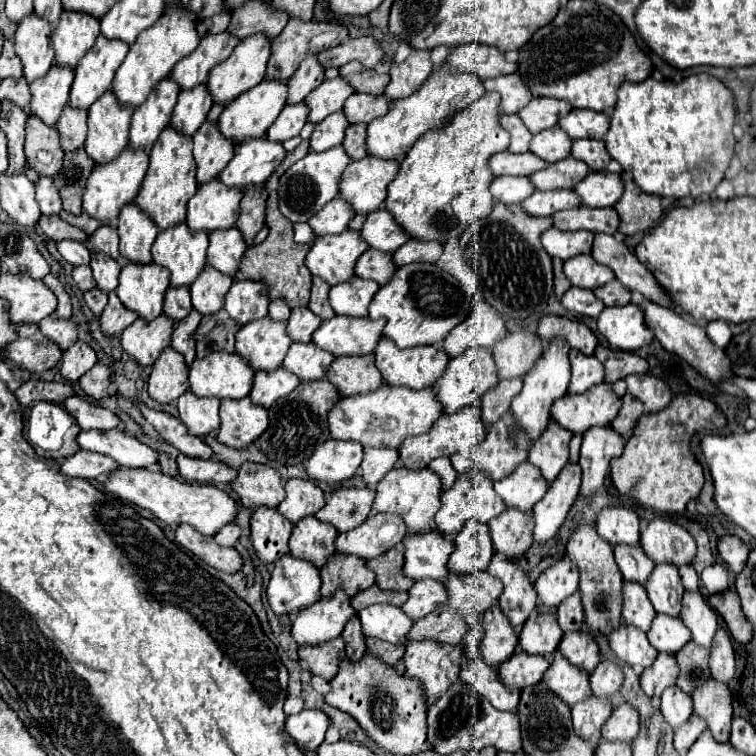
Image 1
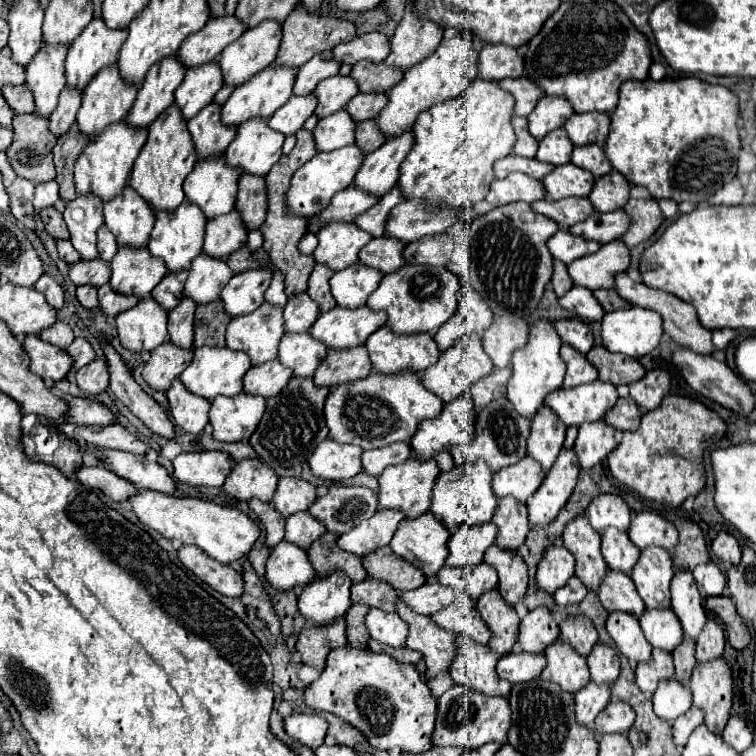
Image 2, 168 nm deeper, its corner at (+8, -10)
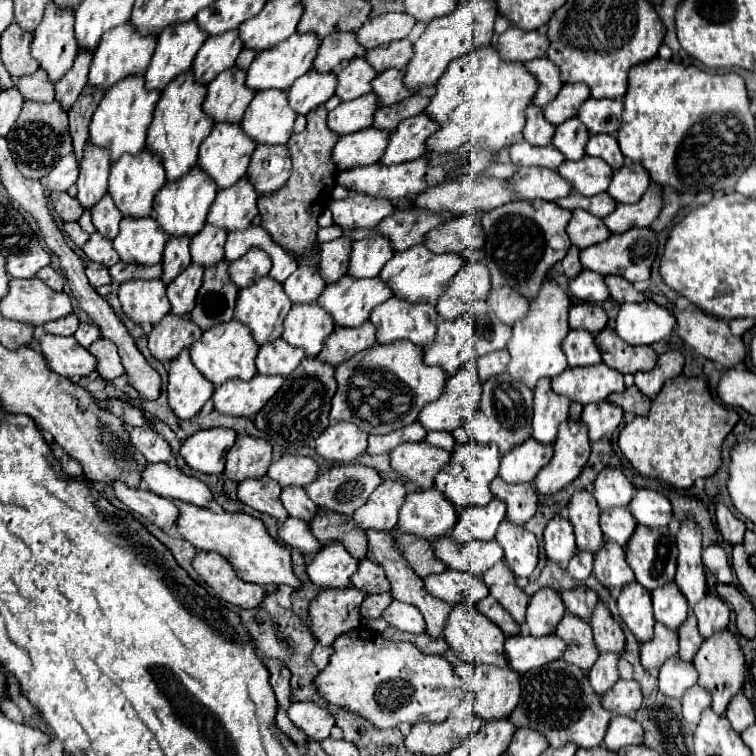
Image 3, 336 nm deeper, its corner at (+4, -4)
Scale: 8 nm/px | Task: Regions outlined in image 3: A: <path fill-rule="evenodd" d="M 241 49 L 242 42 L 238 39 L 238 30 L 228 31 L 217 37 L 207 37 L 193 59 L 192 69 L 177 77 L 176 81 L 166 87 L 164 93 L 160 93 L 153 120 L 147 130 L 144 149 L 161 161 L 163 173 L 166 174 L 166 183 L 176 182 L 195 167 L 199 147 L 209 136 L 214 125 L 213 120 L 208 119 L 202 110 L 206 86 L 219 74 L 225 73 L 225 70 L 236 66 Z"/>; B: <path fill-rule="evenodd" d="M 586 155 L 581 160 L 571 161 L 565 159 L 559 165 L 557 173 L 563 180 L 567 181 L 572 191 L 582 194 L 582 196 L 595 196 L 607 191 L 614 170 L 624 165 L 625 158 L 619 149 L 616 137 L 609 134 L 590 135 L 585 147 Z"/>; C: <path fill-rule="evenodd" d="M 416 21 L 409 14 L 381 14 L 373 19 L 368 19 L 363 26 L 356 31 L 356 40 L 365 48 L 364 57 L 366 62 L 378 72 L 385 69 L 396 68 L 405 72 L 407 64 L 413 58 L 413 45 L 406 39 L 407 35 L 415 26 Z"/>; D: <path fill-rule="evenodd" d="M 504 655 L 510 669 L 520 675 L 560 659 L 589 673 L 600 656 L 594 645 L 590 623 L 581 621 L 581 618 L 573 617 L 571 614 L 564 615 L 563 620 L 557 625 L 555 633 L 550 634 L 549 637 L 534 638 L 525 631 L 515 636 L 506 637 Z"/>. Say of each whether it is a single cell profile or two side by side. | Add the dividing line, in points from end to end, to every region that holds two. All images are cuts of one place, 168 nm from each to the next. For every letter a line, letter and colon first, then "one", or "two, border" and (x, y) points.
A: two, border (192, 69), (190, 78), (196, 84), (205, 87)
B: two, border (586, 155), (600, 157), (613, 170)
C: two, border (405, 39), (396, 39), (366, 50)
D: two, border (553, 635), (557, 635), (565, 643), (561, 654), (562, 658)

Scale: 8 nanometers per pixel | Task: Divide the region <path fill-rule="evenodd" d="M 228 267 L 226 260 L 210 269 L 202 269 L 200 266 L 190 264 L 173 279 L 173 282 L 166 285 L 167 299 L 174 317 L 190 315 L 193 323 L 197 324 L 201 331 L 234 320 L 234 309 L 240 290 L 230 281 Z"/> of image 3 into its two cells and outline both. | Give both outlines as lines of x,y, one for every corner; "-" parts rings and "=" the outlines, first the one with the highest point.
224,260
210,269
204,269
196,306
190,314
191,320
201,331
234,320
240,290
230,281
228,267
228,261
=
190,264
173,282
166,285
167,299
174,317
186,317
193,313
203,276
202,267

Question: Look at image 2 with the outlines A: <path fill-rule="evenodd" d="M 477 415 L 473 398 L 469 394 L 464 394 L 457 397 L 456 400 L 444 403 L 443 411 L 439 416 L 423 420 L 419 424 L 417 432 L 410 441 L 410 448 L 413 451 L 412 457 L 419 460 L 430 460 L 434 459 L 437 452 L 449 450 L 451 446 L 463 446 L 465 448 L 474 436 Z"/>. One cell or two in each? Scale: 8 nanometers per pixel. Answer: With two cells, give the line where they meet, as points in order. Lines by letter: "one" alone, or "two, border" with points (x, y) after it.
A: one

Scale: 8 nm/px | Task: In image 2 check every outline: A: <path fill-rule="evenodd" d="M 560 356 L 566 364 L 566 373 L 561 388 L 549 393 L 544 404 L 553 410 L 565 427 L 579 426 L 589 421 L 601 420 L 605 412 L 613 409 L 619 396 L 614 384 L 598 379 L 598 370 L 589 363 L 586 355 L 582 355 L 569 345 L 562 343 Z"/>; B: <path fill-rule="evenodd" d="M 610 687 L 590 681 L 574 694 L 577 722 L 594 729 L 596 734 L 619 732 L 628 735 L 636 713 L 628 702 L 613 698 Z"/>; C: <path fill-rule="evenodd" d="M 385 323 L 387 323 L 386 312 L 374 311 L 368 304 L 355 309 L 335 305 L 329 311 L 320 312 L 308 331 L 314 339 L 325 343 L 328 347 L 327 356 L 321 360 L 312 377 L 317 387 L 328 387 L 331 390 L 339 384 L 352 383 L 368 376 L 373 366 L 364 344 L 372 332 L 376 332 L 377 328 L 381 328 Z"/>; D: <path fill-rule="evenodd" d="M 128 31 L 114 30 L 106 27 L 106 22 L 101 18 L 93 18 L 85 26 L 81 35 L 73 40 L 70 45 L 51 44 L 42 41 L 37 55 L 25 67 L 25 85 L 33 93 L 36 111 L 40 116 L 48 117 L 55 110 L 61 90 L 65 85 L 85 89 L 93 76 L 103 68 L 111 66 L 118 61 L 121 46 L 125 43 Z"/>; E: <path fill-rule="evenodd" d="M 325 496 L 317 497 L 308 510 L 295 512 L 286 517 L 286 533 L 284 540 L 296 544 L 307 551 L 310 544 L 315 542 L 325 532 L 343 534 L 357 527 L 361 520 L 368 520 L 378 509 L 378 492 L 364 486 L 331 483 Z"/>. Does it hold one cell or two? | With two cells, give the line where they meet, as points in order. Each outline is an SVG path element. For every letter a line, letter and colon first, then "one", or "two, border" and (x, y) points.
A: two, border (597, 379), (574, 387), (561, 387)
B: two, border (612, 697), (593, 720), (594, 728)
C: two, border (363, 345), (344, 347), (342, 349), (328, 349)
D: two, border (67, 46), (64, 59), (67, 84)
E: two, border (308, 510), (318, 520), (327, 530)

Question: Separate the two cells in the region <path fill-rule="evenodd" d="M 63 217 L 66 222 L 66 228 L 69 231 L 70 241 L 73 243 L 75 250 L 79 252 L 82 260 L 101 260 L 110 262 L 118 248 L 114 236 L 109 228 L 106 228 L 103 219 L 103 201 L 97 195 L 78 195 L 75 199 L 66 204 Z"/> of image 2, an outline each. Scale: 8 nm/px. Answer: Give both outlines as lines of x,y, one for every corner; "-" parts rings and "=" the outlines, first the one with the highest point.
94,194
78,195
66,204
63,217
70,241
81,259
97,259
97,230
104,224
102,199
=
105,223
97,230
96,246
99,253
98,258
107,262
110,262
113,256
116,255
118,248
120,248
109,228
106,228

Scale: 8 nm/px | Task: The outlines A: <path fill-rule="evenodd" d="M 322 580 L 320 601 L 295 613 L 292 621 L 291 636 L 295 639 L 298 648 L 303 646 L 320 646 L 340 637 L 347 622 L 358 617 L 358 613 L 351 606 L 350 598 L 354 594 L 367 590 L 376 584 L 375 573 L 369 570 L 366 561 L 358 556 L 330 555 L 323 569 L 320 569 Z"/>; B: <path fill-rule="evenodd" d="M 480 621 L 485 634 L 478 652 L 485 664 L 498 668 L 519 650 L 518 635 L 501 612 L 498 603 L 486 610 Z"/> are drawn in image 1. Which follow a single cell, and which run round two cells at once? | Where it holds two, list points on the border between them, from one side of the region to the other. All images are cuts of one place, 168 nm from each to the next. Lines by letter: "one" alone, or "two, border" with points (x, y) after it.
A: two, border (322, 598), (329, 597), (338, 590), (341, 590), (349, 599)
B: one

